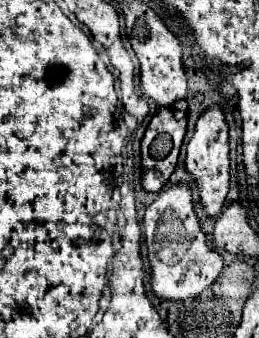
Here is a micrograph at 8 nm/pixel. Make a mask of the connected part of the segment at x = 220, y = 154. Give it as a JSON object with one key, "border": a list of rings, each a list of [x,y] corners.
{"border":[[[211,104],[201,118],[197,120],[197,130],[187,146],[187,158],[185,158],[185,168],[193,174],[201,204],[209,216],[217,216],[221,212],[221,206],[225,202],[225,196],[229,192],[229,126],[225,122],[223,108],[217,104]]]}

